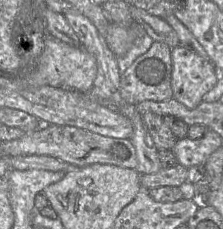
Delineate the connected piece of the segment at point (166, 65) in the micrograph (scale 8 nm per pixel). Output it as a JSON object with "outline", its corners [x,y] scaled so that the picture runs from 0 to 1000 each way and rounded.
{"outline":[[[691,179],[668,218],[610,262],[538,332],[538,410],[578,454],[641,441],[744,441],[776,424],[767,380],[771,210],[735,183]]]}

